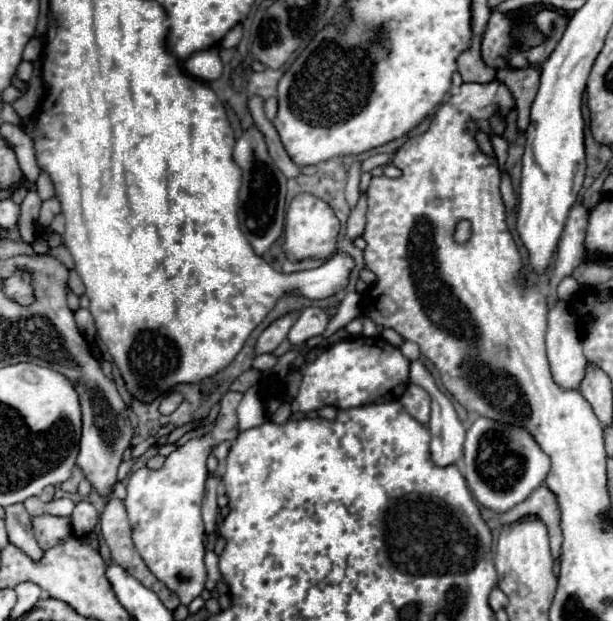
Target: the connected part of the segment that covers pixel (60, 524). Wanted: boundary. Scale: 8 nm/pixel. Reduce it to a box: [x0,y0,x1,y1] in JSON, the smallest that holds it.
[33,515,69,549]

